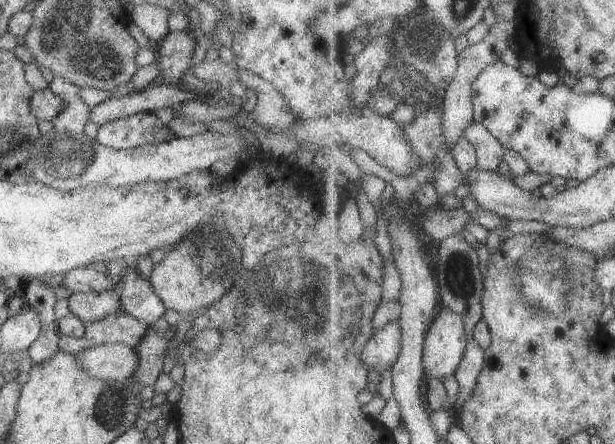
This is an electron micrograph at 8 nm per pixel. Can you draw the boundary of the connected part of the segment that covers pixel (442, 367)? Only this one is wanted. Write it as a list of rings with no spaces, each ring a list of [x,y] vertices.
[[[446,307],[433,322],[425,342],[425,369],[432,377],[455,375],[469,345],[465,316]]]

